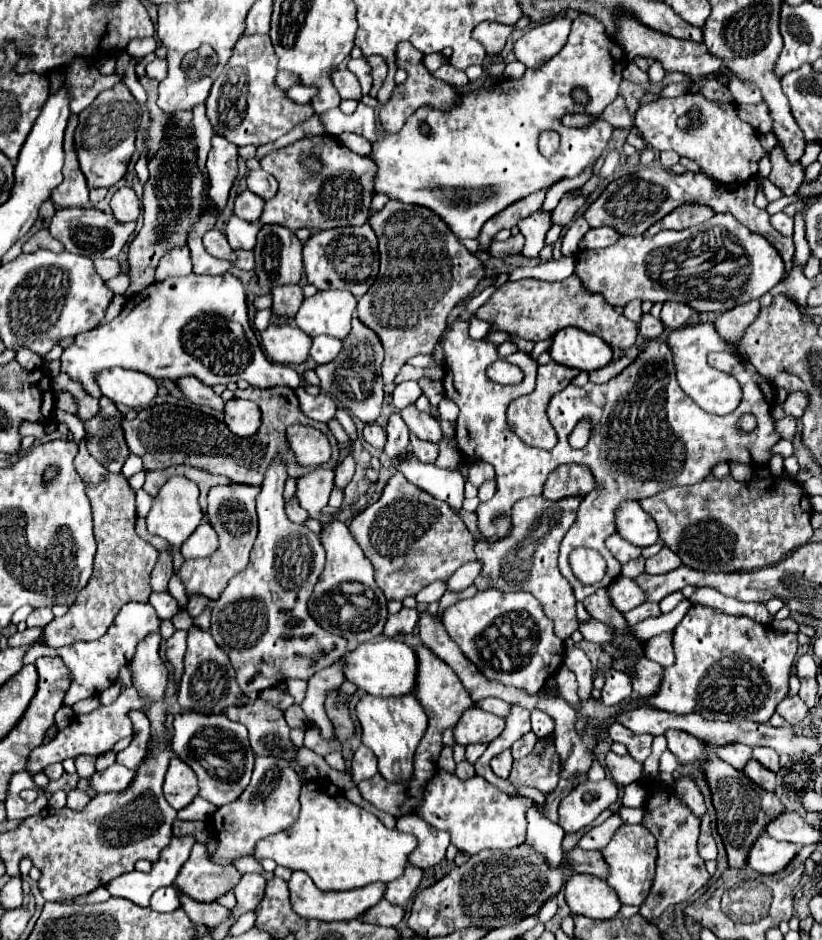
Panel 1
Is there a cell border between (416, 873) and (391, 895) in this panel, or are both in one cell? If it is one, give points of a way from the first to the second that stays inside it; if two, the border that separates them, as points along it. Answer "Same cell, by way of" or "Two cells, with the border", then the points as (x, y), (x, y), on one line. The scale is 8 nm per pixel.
Same cell, by way of (409, 888)

